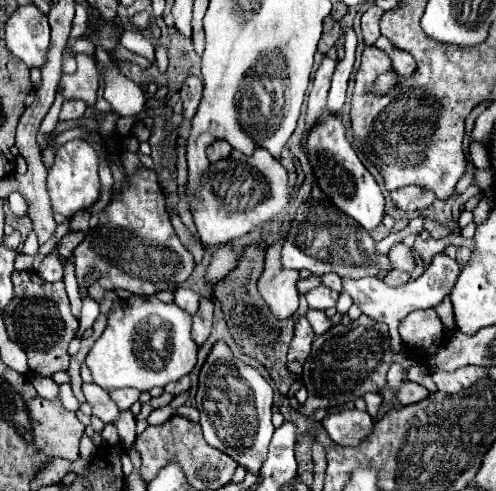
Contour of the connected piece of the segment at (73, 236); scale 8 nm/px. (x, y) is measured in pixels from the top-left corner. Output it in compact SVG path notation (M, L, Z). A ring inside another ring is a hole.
M72 231L72 233L66 233L62 239L60 239L60 247L58 247L58 251L60 251L60 255L62 257L72 257L72 251L80 245L80 241L84 239L84 233L82 231Z

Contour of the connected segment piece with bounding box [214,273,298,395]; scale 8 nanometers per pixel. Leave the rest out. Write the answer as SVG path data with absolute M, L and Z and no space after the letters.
M232 273L228 277L228 279L232 279L232 285L228 285L228 281L220 281L214 291L216 291L216 297L224 305L230 333L236 339L240 351L258 359L258 363L268 369L270 377L280 383L282 395L288 395L294 381L298 381L298 377L290 369L286 369L286 355L290 349L290 341L294 337L294 321L292 319L278 321L270 313L268 305L262 301L262 297L256 291L258 277L260 277L260 273Z

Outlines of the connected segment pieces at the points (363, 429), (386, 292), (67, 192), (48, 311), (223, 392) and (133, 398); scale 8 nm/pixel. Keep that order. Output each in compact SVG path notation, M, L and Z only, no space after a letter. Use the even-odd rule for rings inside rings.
M342 409L338 413L330 413L322 419L324 429L330 439L338 445L358 445L367 437L373 427L373 420L368 411L358 409Z
M438 253L438 255L434 255L434 259L432 259L430 267L424 271L424 275L420 275L414 281L408 281L402 287L388 287L384 281L380 281L376 277L362 277L362 279L344 277L342 285L344 285L346 293L350 293L354 303L360 305L364 315L384 321L390 327L391 349L394 353L402 353L402 340L398 332L400 319L404 319L414 310L434 309L436 305L440 305L440 301L444 301L444 297L448 297L452 293L452 289L458 281L458 275L460 275L460 265L456 263L456 259L450 259L448 255Z
M74 139L58 149L56 161L48 173L48 193L54 213L60 213L64 217L74 217L76 213L90 209L98 201L102 193L102 183L98 179L98 153L88 141Z
M14 271L14 299L4 309L4 325L8 337L20 345L28 355L30 371L50 377L56 371L68 369L68 345L76 337L78 319L70 313L70 303L64 291L64 283L42 281L34 271Z
M218 341L204 361L198 377L196 407L200 411L204 439L212 447L242 463L246 469L258 473L274 433L274 425L270 421L272 397L274 391L268 379L256 367L242 361L240 355L228 347L228 343Z
M116 389L114 393L110 393L110 397L116 401L120 409L128 409L132 403L138 401L140 391L138 389Z

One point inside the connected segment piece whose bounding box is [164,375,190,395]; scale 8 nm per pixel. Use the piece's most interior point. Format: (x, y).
(180, 386)

